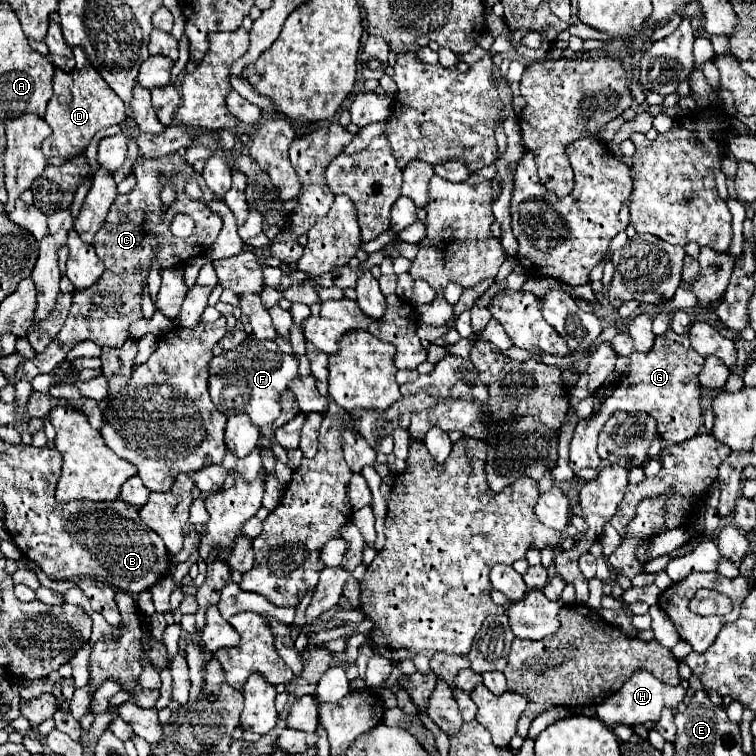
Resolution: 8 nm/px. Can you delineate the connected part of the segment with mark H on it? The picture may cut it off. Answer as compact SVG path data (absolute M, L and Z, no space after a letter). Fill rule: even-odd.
M636 671L624 685L620 691L616 691L614 695L610 695L606 701L602 701L596 707L596 715L600 721L604 721L608 727L616 725L616 723L626 723L626 725L636 725L636 723L646 723L646 721L658 721L660 719L660 711L664 705L676 707L682 703L686 691L676 685L666 685L662 681L658 681L654 675L650 675L648 671Z

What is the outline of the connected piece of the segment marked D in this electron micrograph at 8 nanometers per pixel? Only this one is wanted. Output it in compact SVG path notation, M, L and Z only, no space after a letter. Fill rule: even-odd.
M74 47L74 59L76 67L74 71L66 73L62 69L54 71L54 95L48 101L46 107L46 123L52 127L52 135L42 143L44 157L60 157L60 159L72 159L86 151L90 139L102 131L104 127L110 127L114 123L124 123L126 119L126 105L110 87L106 87L106 81L94 71L90 61L86 59L82 47Z

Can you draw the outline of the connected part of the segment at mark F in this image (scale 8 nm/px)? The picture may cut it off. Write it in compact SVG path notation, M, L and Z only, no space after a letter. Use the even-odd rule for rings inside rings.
M252 339L246 345L238 345L210 361L208 389L218 411L226 417L246 413L258 427L270 425L280 415L282 393L288 391L292 379L298 377L298 359L278 349L274 341Z

